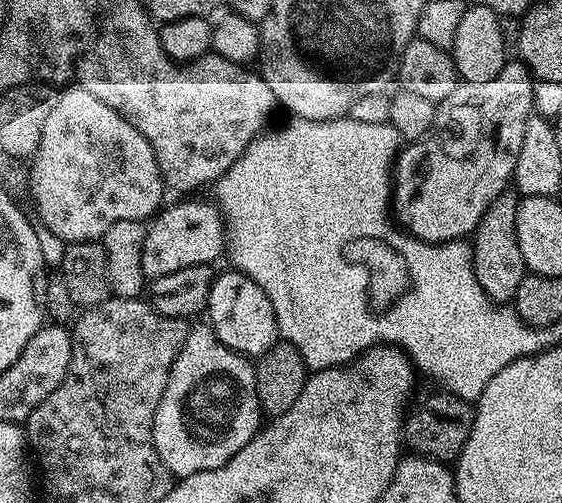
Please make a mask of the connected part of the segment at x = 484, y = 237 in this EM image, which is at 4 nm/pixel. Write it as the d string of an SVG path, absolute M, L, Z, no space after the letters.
M516 193L500 194L491 204L491 208L483 212L483 220L479 220L477 229L471 238L475 276L486 296L498 304L512 303L515 292L519 292L519 284L523 284L527 273L523 252L519 252L519 236L515 228L518 201Z

